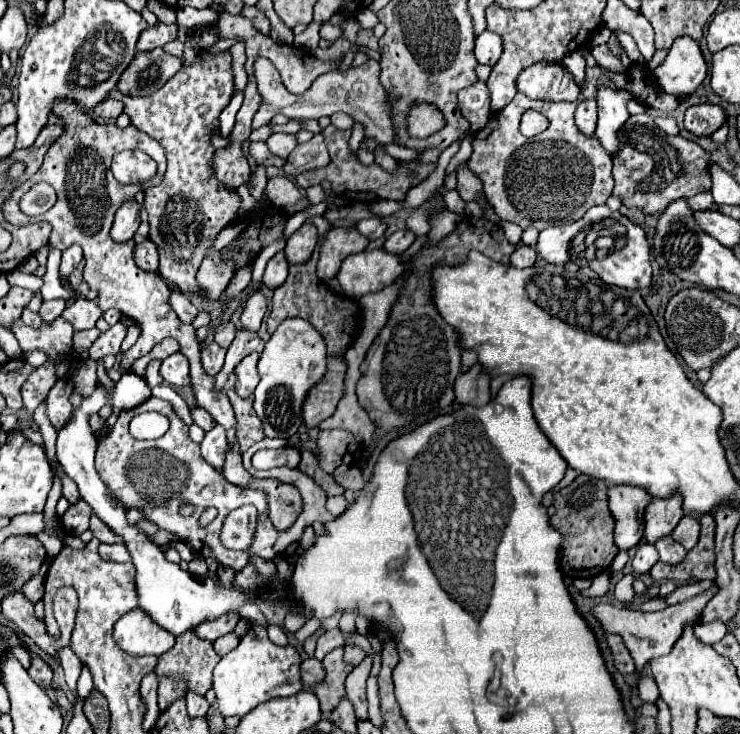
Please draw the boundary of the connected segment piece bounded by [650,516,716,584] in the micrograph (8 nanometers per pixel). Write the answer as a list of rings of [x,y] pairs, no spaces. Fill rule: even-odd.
[[[714,516],[700,518],[702,532],[698,544],[686,554],[686,558],[672,566],[666,562],[656,562],[650,570],[656,580],[674,580],[674,582],[690,582],[690,580],[714,580],[716,578],[716,554],[714,554]]]

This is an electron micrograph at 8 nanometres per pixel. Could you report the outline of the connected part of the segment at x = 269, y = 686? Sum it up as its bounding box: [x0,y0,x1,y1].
[214,622,302,716]

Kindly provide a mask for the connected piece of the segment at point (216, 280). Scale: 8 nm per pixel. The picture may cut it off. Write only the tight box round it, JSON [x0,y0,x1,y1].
[198,251,235,300]

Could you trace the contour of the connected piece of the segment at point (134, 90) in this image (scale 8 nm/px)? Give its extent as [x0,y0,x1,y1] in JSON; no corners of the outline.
[118,48,182,96]

